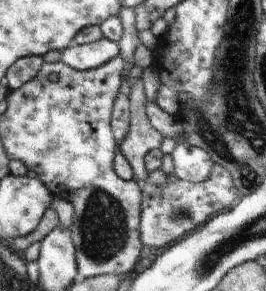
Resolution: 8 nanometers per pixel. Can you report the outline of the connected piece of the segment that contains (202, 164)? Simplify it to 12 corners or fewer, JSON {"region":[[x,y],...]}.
{"region":[[177,142],[170,155],[180,180],[208,180],[215,165],[204,150]]}

